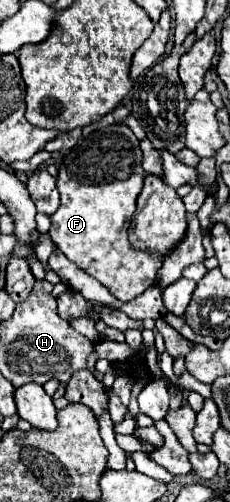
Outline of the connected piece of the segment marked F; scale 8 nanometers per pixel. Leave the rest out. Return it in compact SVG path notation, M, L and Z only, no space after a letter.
M122 123L96 129L80 139L78 145L64 155L56 177L62 203L52 215L50 239L70 261L98 279L120 301L132 301L156 285L158 269L162 267L158 255L134 251L126 235L144 177L140 141L132 129Z

